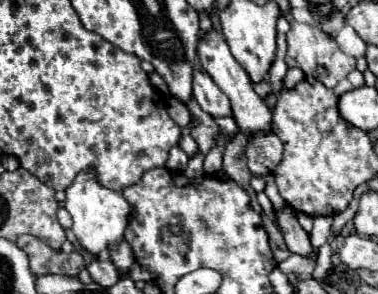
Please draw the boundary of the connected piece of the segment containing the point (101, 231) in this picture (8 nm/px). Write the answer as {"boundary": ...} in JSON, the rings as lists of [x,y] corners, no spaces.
{"boundary":[[[89,167],[85,171],[81,171],[75,181],[67,187],[65,191],[65,209],[69,211],[69,215],[73,217],[73,233],[77,235],[79,243],[91,253],[91,255],[101,255],[105,253],[111,245],[119,243],[119,239],[123,239],[123,231],[129,223],[129,213],[131,207],[127,203],[127,199],[113,189],[103,187],[97,181],[95,169]]]}

